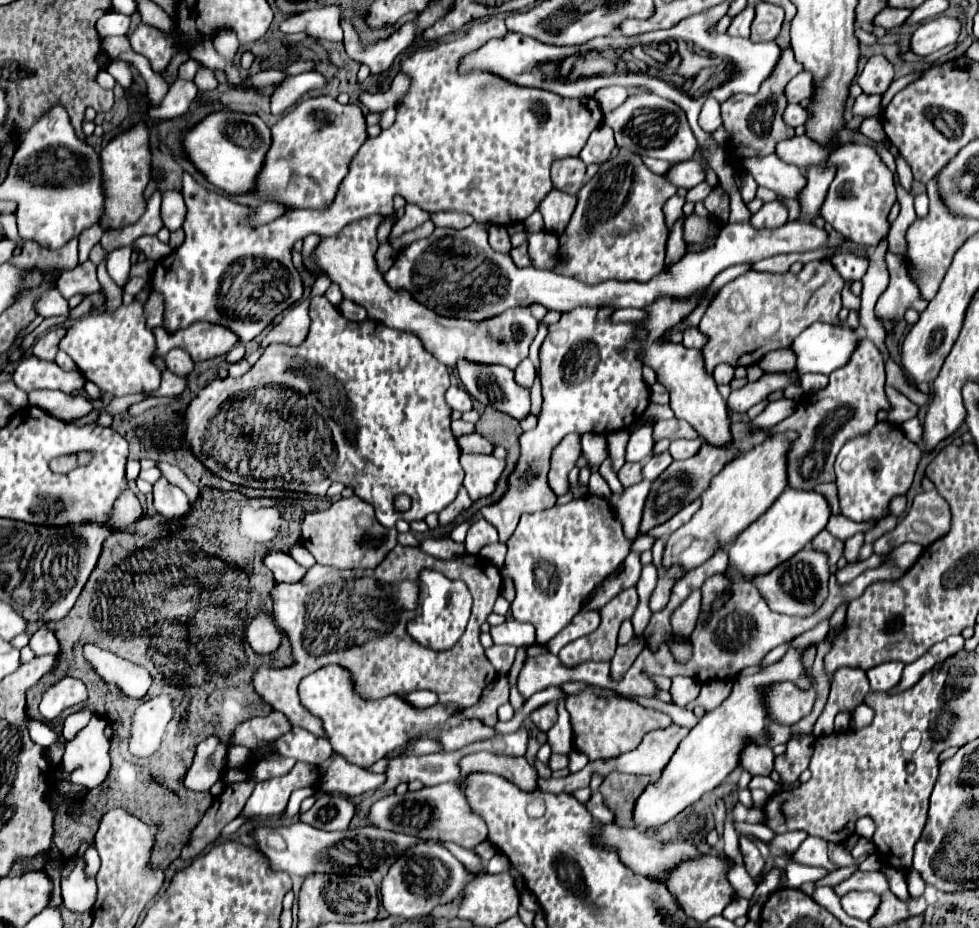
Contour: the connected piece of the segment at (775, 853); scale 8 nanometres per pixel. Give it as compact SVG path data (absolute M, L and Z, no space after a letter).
M791 831L791 833L783 833L783 835L775 835L767 847L771 851L769 859L765 859L765 869L761 871L759 877L755 877L757 883L761 883L761 877L765 877L765 873L769 873L769 869L773 869L773 859L779 857L779 855L785 855L785 853L793 853L797 851L797 847L803 843L807 835L803 831Z

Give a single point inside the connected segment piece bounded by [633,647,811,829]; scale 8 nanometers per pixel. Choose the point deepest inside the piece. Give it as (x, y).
(711, 751)

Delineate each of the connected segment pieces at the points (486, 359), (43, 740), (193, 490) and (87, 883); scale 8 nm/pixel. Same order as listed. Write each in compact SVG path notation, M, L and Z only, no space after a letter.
M373 215L361 221L353 221L341 233L333 237L323 237L317 249L313 251L315 265L305 265L307 273L317 277L317 271L327 275L331 283L339 285L345 299L351 299L357 305L367 309L369 319L379 321L391 329L411 331L419 335L425 343L425 349L431 351L441 363L447 367L455 367L459 359L467 359L481 365L505 365L515 369L529 353L529 343L537 335L537 319L531 315L529 307L509 309L497 317L485 321L467 321L467 319L451 319L437 315L435 311L427 309L425 305L417 303L407 291L393 291L385 281L383 275L377 271L375 251L377 251L377 227L381 225L383 217Z
M29 719L29 721L27 721L27 729L29 729L31 739L33 739L35 743L43 745L45 749L49 749L49 747L51 747L51 745L55 745L55 743L63 743L63 745L67 743L63 735L59 735L57 731L53 731L51 727L47 727L47 725L45 725L45 723L41 723L41 721Z
M160 462L157 465L163 476L173 485L179 487L188 497L191 504L199 498L199 487L196 486L177 466Z
M73 855L71 861L75 861L75 867L71 873L61 881L61 891L63 891L63 901L67 909L73 911L91 911L97 895L95 879L85 875L85 859L81 855Z

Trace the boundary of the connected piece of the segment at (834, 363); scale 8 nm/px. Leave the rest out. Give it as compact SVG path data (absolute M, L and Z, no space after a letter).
M815 323L805 329L789 345L795 353L795 373L801 377L805 373L823 373L843 367L853 353L853 333L847 325L835 327L825 323Z

